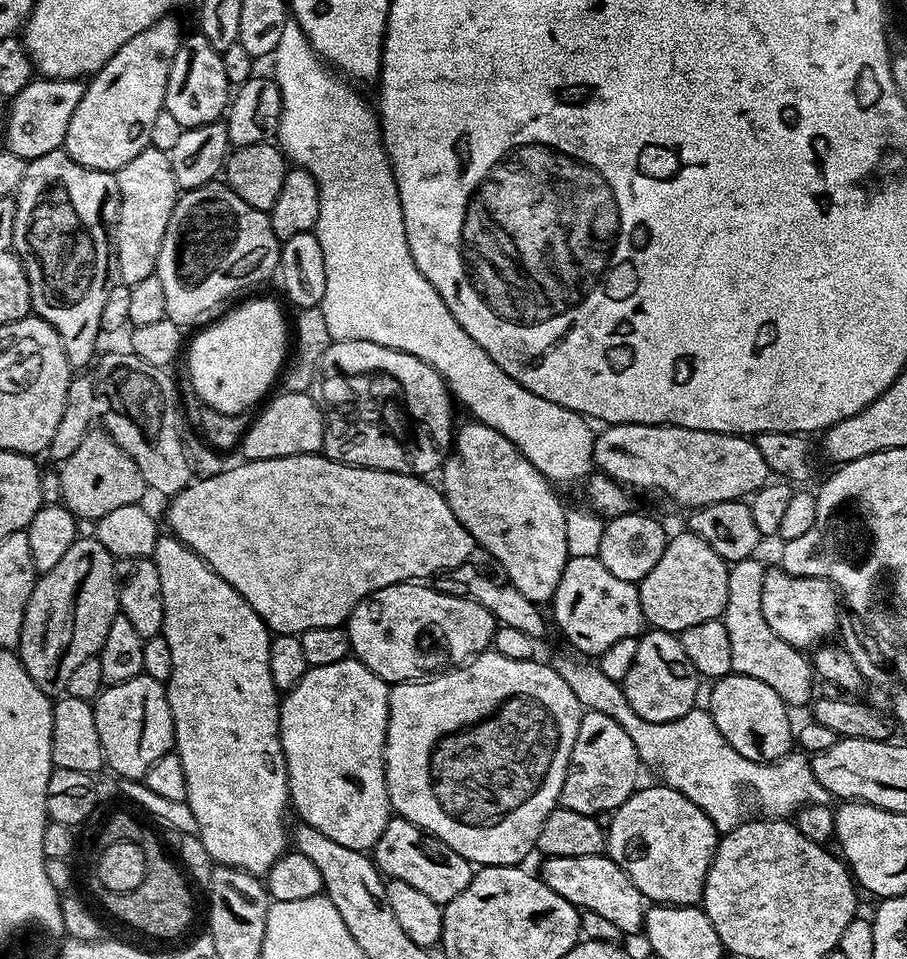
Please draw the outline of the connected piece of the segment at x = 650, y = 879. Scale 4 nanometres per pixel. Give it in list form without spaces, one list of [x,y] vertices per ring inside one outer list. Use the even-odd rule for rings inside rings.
[[[641,787],[613,812],[613,821],[606,830],[606,855],[638,886],[645,901],[696,906],[704,899],[704,883],[718,833],[707,814],[698,810],[690,798],[673,788],[659,787]]]

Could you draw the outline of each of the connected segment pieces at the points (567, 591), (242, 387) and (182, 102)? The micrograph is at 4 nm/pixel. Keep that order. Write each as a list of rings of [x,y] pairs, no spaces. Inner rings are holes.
[[[573,556],[569,559],[550,601],[550,607],[556,615],[557,626],[577,648],[573,649],[592,658],[599,657],[601,652],[614,646],[614,642],[622,642],[622,638],[639,637],[646,624],[639,587],[631,580],[610,574],[610,570],[606,570],[604,563],[595,556]]]
[[[248,300],[245,304],[237,306],[233,312],[228,312],[224,317],[221,318],[217,324],[212,324],[209,328],[204,328],[196,337],[192,340],[192,345],[187,345],[186,352],[188,350],[188,372],[192,375],[192,388],[194,391],[195,399],[200,400],[203,404],[209,404],[214,410],[218,410],[222,414],[238,414],[239,412],[248,412],[251,409],[251,404],[259,405],[261,401],[269,395],[268,387],[276,380],[276,375],[280,372],[280,367],[284,364],[284,351],[288,348],[288,332],[290,336],[290,324],[284,321],[284,312],[275,304],[272,300]]]
[[[185,35],[174,56],[173,65],[170,66],[162,108],[169,111],[185,129],[217,123],[225,115],[229,103],[230,85],[222,66],[221,53],[216,52],[204,36]]]

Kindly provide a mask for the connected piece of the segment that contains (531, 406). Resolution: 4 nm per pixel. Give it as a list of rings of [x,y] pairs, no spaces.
[[[305,52],[305,64],[280,64],[274,73],[276,83],[282,86],[284,97],[278,144],[295,167],[303,168],[312,175],[320,185],[320,195],[323,197],[322,207],[316,213],[314,231],[326,262],[326,294],[322,294],[318,309],[319,315],[324,315],[324,331],[336,342],[361,340],[396,354],[414,354],[444,379],[449,393],[472,411],[473,421],[498,430],[498,434],[506,437],[549,481],[556,484],[583,481],[594,468],[594,432],[588,429],[589,421],[578,412],[554,402],[546,402],[546,398],[538,398],[538,394],[526,390],[517,380],[510,378],[510,374],[506,374],[506,370],[496,365],[494,358],[490,358],[490,354],[486,354],[486,350],[482,350],[482,346],[470,338],[454,314],[450,314],[446,302],[442,302],[438,290],[434,290],[434,286],[430,286],[428,279],[420,273],[410,254],[400,191],[392,176],[388,151],[384,149],[377,113],[364,105],[363,98],[351,88],[353,85],[347,79],[326,66],[315,52]]]

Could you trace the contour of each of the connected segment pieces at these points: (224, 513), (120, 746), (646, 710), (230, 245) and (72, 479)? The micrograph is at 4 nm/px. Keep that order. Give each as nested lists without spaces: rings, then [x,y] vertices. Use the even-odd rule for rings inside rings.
[[[323,454],[311,456],[287,456],[269,460],[244,460],[233,466],[225,467],[222,474],[214,474],[193,479],[178,495],[171,497],[168,504],[168,524],[171,535],[192,552],[197,552],[218,575],[251,606],[252,609],[276,634],[299,634],[311,628],[339,628],[360,603],[372,592],[382,590],[391,584],[420,582],[440,573],[451,573],[459,564],[464,564],[472,556],[474,541],[472,535],[458,522],[454,510],[450,510],[443,491],[427,479],[407,476],[397,472],[383,472],[377,468],[359,468],[353,464],[343,464],[331,460]]]
[[[141,674],[121,684],[105,687],[94,700],[98,738],[104,747],[107,767],[113,768],[124,780],[147,777],[148,769],[174,748],[172,711],[168,705],[165,685]]]
[[[648,630],[637,639],[636,645],[638,654],[634,654],[634,666],[630,666],[630,674],[626,674],[622,682],[626,698],[630,706],[634,706],[634,714],[646,718],[646,722],[670,722],[697,707],[696,695],[700,692],[702,677],[694,662],[686,658],[679,635]]]
[[[224,182],[204,184],[201,188],[189,188],[177,199],[162,238],[160,253],[156,259],[155,275],[162,278],[162,290],[166,290],[166,317],[181,326],[192,324],[203,312],[219,306],[235,292],[260,284],[280,266],[281,241],[269,213],[259,212],[254,206],[242,202],[238,194]]]
[[[89,430],[82,438],[78,450],[62,461],[60,468],[60,492],[65,508],[72,511],[77,521],[98,521],[120,506],[140,504],[146,493],[146,485],[134,458],[119,448],[107,431]]]

